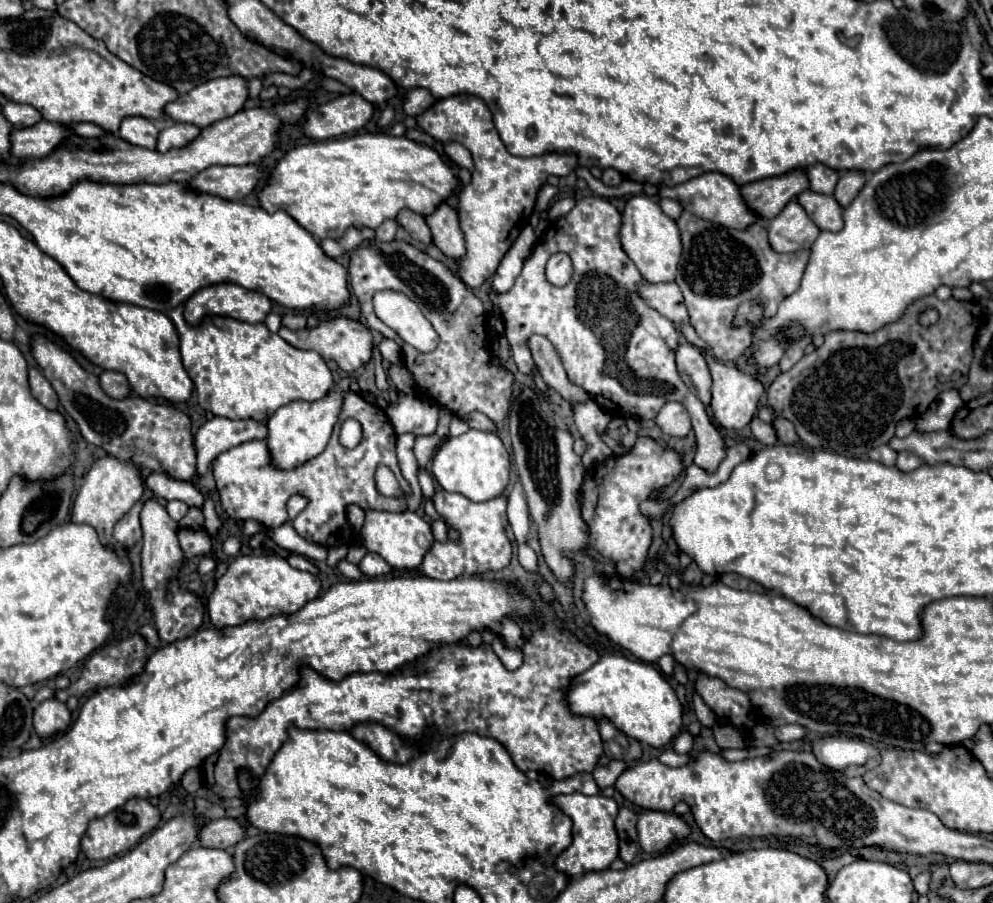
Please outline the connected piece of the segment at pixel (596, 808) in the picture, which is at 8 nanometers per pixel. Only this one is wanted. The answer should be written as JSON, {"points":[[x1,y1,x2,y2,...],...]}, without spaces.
{"points":[[557,794,551,796,551,804,561,808,573,822,573,842,567,850,563,850,555,858,555,870,563,872,567,878,575,878,579,874,591,870,605,870,619,854,617,846,617,832,615,832,615,816,617,816,617,802,613,798,585,796,585,794]]}

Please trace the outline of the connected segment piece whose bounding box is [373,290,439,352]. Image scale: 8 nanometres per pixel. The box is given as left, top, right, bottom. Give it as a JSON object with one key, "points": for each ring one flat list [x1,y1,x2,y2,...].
{"points":[[381,290,373,298,375,314,389,328,393,328,407,344,421,352,431,352,439,344,439,336,433,324,423,316,421,308,405,298,405,294]]}

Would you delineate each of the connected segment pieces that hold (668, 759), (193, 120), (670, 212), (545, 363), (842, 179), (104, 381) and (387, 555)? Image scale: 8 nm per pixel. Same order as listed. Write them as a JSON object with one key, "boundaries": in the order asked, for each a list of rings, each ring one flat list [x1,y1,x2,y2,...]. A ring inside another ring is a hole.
{"boundaries":[[[667,748,667,750,663,750,663,754,659,756,659,760,663,762,663,764,667,764,667,766,683,766,683,764,687,764,687,760,689,760,689,756,687,754,677,754,675,750,671,750,671,748]],[[229,76,229,78,215,78,195,86,191,92,169,102,163,110,165,110,165,116,171,118,173,122,185,122,197,128,207,128,217,120,237,114,243,108,245,100,247,100,247,82,241,76]],[[661,200,661,208,663,208,663,212,669,216,669,218,673,218,673,220,677,220,679,218,679,214,683,212,683,208,681,208,681,204,679,202,675,202,675,200]],[[533,334,529,338,529,348,533,354,533,362,537,364,541,378,545,380,547,386,551,386,553,390,557,390,565,400,587,400,589,396,581,390,575,388,575,384,571,384,567,380,565,368,561,364,559,352,555,350,555,346,541,334]],[[843,172,839,176,839,182,835,186,835,194,833,196,843,208,847,208,847,204,851,204,851,200,859,194,863,184,865,184,863,172]],[[103,370,103,374,99,376,99,382,101,382,101,388,107,396,111,398,125,398,129,396,129,382,127,378,121,374,121,372,113,372,113,370]],[[367,510,365,522,363,522,363,528,361,528,361,536,363,536,365,548,369,552,379,554,383,560,387,560,387,564,391,564,397,570,403,570,403,568,415,570,423,562,425,552,431,548,431,544,435,540,431,526,411,510,405,510,405,512]]]}

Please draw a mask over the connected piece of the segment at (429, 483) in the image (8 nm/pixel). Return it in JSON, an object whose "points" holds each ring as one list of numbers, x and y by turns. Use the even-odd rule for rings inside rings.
{"points":[[421,470,421,472,419,472,419,484,421,484,423,496,425,496,425,498,433,498,433,494,435,494,433,478,427,474,427,470]]}

